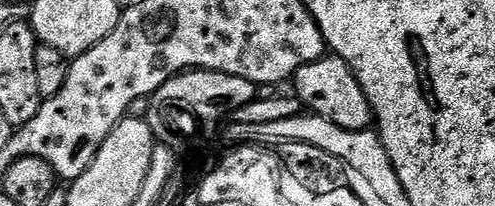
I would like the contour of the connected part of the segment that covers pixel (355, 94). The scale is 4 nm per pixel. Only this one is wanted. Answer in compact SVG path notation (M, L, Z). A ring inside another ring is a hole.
M325 56L314 60L298 68L294 76L295 82L295 97L300 99L301 107L315 117L330 120L330 124L338 124L338 128L347 130L366 130L373 125L370 100L366 100L366 92L362 92L362 84L358 84L346 60L335 56Z

